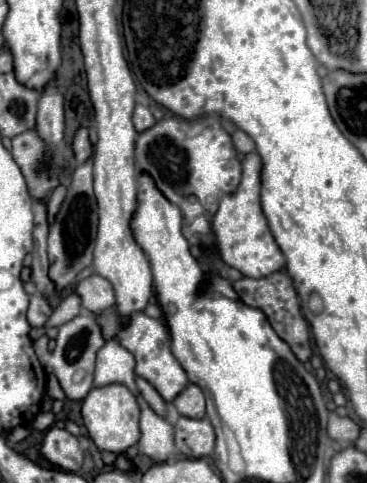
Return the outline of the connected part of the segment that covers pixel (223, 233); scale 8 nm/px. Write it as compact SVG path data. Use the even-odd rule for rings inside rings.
M249 153L243 161L243 177L233 195L227 195L219 211L213 219L213 231L215 231L215 243L221 259L229 265L241 271L245 277L267 277L275 271L281 271L285 267L285 257L281 249L277 247L267 219L261 209L261 171L263 171L263 161L259 153Z

